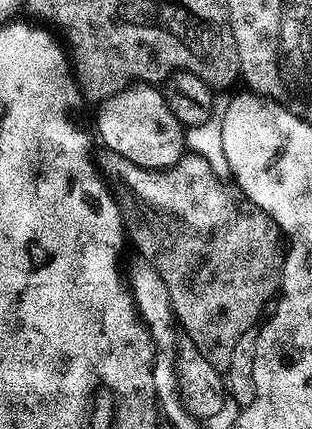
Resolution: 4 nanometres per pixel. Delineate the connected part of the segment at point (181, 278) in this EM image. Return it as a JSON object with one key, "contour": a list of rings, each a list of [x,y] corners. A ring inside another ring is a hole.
{"contour":[[[104,148],[101,151],[101,154],[95,155],[94,161],[115,197],[117,194],[128,210],[134,209],[136,202],[140,202],[140,214],[145,219],[135,221],[135,228],[163,233],[164,238],[160,238],[160,266],[164,266],[164,275],[161,278],[168,278],[166,289],[170,304],[176,302],[172,313],[180,310],[175,315],[175,321],[178,323],[184,318],[179,324],[183,333],[192,330],[186,336],[187,341],[195,345],[200,342],[198,352],[210,360],[210,368],[226,372],[230,368],[234,346],[242,334],[251,331],[261,321],[260,313],[264,305],[277,297],[276,281],[282,273],[286,253],[285,247],[280,247],[280,227],[266,211],[244,197],[239,189],[216,176],[207,160],[199,154],[188,152],[173,166],[165,166],[162,170],[147,170],[145,166],[134,164],[110,149]]]}

